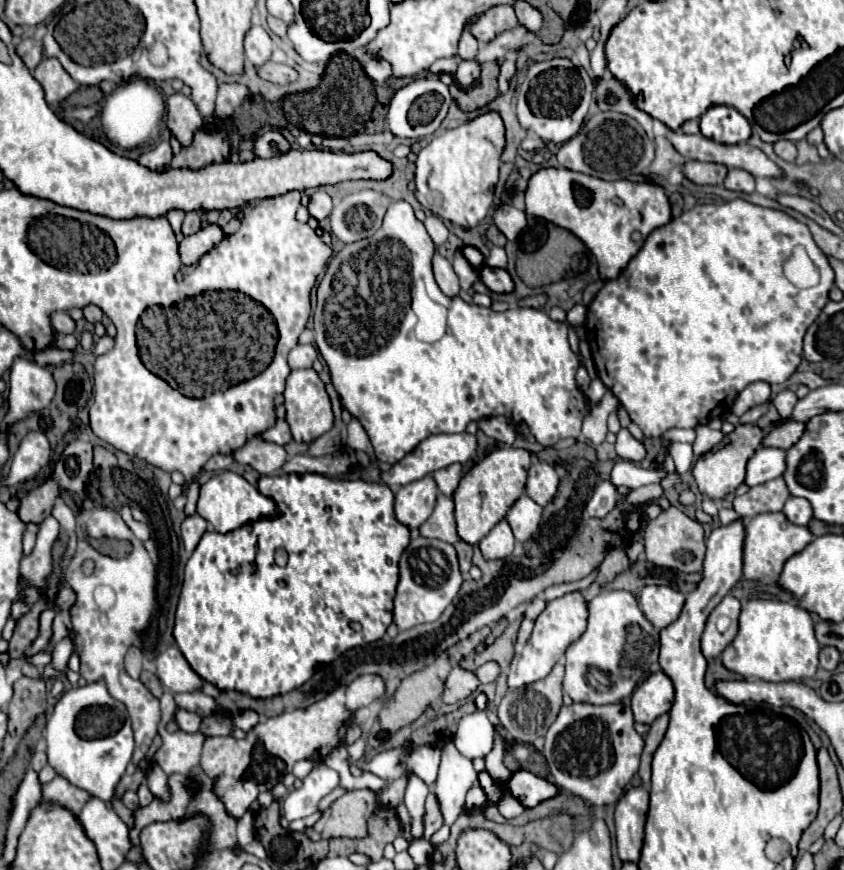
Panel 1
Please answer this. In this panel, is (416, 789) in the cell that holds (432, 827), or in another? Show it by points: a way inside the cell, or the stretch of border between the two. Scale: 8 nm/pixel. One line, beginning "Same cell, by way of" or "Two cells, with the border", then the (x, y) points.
Two cells, with the border (424, 839), (425, 802), (430, 789)

